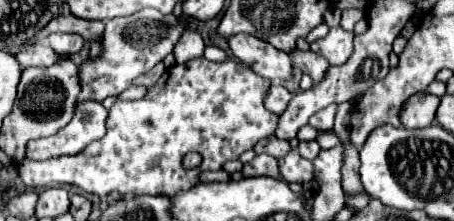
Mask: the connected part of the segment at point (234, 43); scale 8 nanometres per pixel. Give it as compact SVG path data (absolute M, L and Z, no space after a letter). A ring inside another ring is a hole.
M235 34L233 38L229 38L229 48L237 60L247 64L261 78L281 82L293 76L293 64L289 54L275 50L275 46L251 34Z

